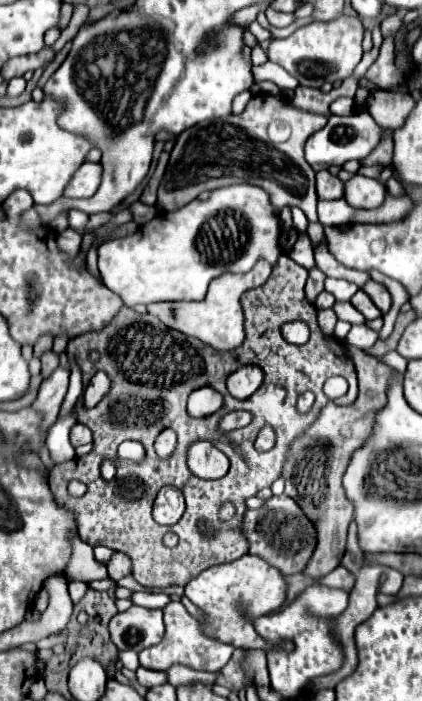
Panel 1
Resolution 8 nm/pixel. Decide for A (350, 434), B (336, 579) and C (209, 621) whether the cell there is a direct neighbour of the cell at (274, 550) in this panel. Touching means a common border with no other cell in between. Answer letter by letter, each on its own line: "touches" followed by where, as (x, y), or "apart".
A: touches (312, 524)
B: apart
C: touches (267, 563)

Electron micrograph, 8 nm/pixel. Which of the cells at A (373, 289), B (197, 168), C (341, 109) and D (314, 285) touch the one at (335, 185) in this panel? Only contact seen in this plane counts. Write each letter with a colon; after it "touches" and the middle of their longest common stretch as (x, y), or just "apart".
A: apart
B: touches (315, 186)
C: apart
D: apart

